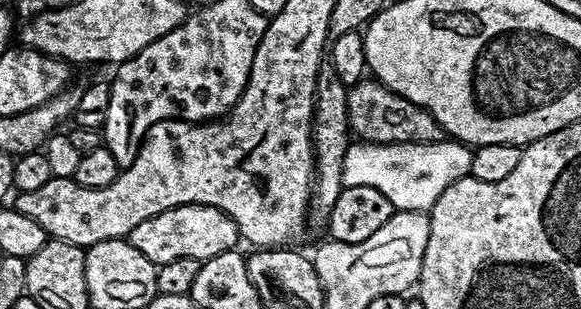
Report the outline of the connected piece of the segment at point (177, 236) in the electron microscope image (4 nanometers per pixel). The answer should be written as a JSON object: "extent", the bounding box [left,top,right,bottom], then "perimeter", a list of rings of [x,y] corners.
{"extent":[126,205,241,267],"perimeter":[[[179,205],[138,223],[138,227],[128,233],[126,240],[159,267],[170,263],[170,259],[189,257],[203,263],[214,255],[231,253],[237,248],[236,241],[241,240],[241,235],[234,219],[220,209],[209,205]]]}

